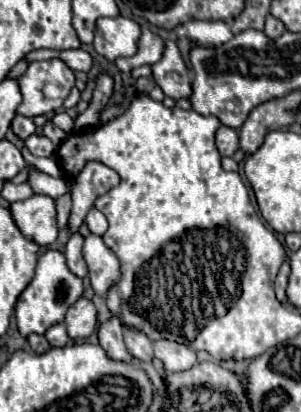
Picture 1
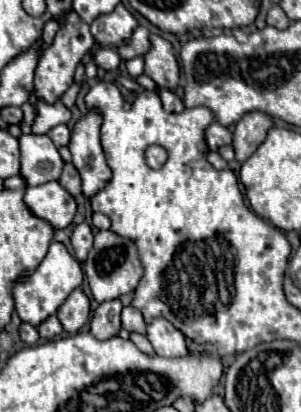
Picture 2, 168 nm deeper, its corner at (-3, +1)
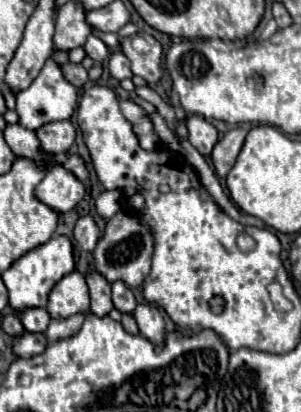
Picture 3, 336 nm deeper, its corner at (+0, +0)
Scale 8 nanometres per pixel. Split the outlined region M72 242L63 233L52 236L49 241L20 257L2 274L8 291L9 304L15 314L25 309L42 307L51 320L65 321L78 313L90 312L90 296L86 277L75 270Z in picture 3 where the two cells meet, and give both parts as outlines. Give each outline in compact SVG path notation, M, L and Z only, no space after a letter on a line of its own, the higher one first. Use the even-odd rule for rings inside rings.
M63 233L52 236L49 241L20 257L2 274L2 280L8 291L9 304L15 314L34 307L45 308L50 292L66 275L75 270L72 242Z
M78 270L66 275L55 285L45 307L51 320L65 321L78 313L90 312L90 296L86 277Z

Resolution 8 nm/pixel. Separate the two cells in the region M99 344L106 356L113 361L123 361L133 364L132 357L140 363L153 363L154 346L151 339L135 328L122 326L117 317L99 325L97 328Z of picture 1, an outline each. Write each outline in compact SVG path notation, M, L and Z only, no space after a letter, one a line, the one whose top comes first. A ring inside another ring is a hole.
M117 317L99 325L97 328L99 344L106 352L106 356L113 361L123 361L133 364L132 355L124 341L124 328Z
M124 328L124 341L130 355L140 360L140 363L153 363L154 346L151 339L143 332L135 330L135 328Z

